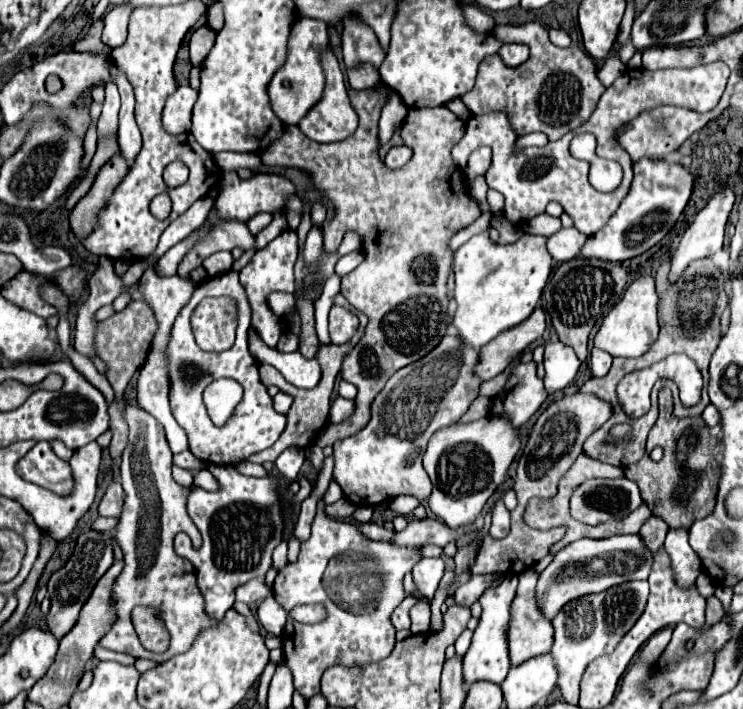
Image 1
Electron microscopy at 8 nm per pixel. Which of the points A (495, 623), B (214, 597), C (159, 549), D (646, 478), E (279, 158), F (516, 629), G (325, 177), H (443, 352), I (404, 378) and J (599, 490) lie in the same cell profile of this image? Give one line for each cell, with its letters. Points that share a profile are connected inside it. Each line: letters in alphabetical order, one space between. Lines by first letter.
A
B
C
D
E G
F
H I
J

